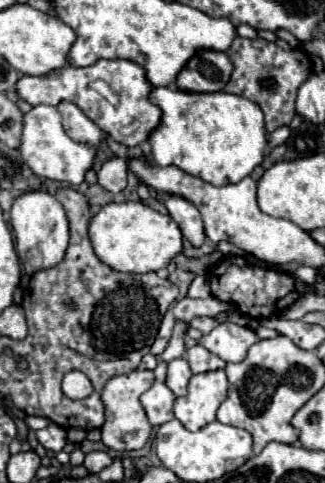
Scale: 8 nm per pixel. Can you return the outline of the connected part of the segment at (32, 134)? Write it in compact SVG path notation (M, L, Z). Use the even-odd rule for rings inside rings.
M33 106L25 116L23 116L23 132L21 132L21 144L19 144L19 154L25 160L25 164L43 178L51 178L57 182L65 182L71 186L77 186L85 180L85 172L91 168L93 158L95 158L95 148L83 146L79 142L73 142L67 132L63 130L61 124L61 114L57 112L55 106Z

